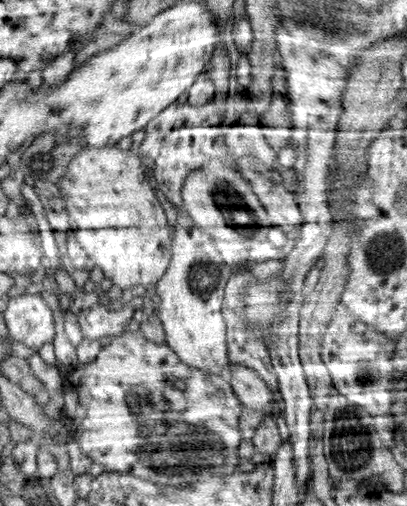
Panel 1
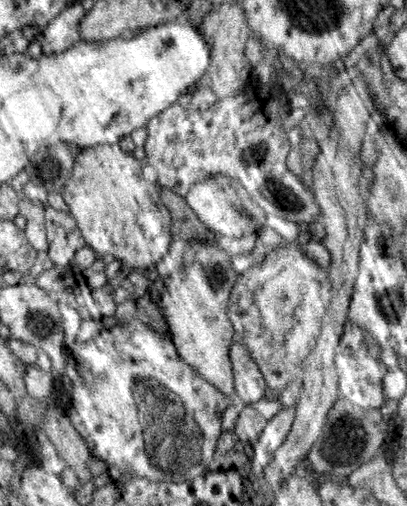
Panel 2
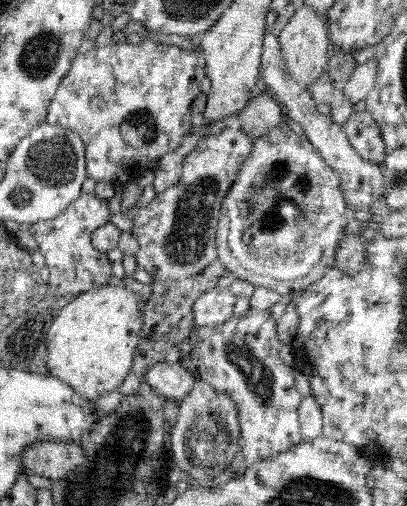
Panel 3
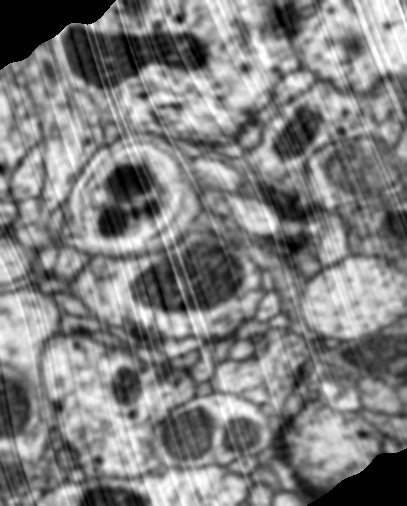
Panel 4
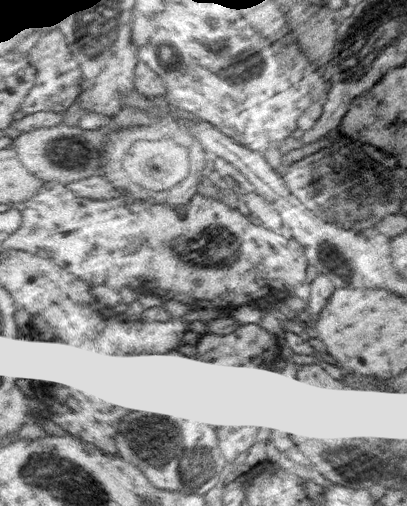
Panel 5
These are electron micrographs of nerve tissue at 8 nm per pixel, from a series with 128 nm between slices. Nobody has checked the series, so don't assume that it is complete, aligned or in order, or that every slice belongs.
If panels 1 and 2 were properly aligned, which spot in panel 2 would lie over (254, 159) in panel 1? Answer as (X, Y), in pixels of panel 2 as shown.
(260, 155)

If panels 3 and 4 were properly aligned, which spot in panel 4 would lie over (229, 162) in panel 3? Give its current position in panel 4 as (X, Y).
(111, 275)

